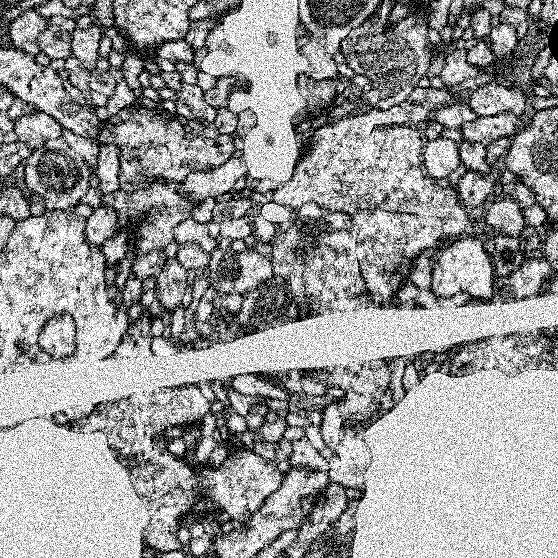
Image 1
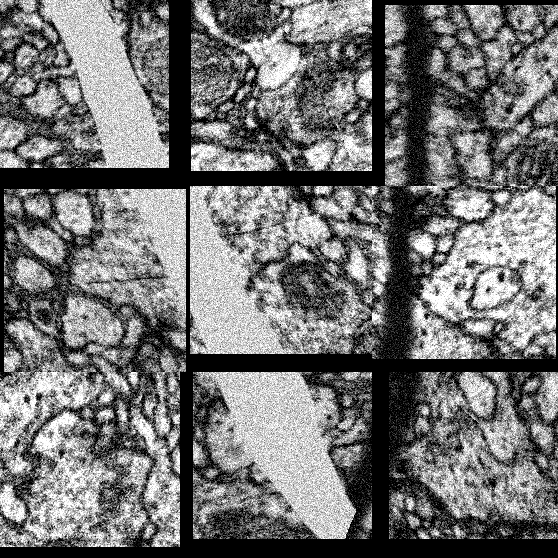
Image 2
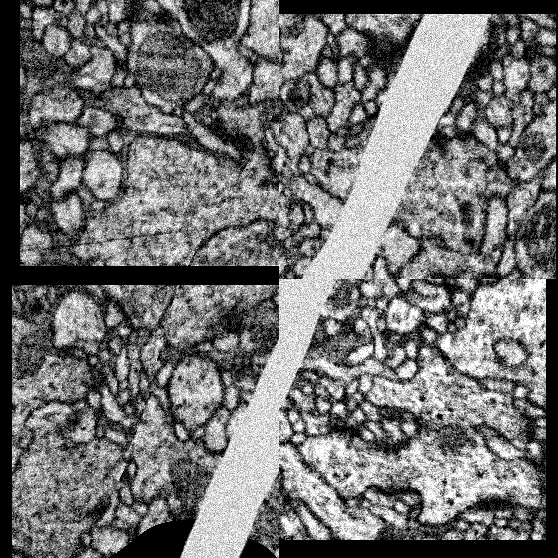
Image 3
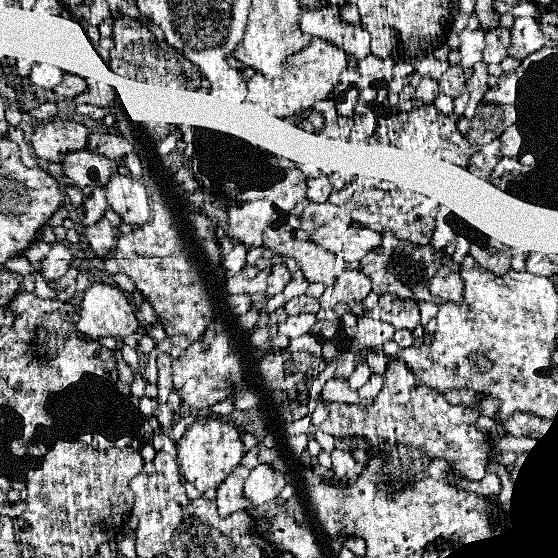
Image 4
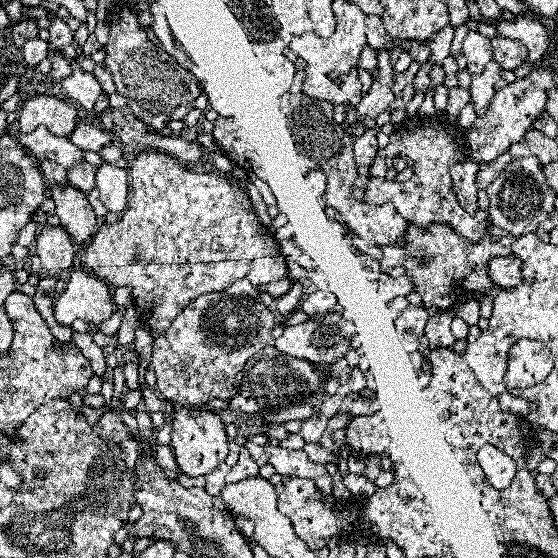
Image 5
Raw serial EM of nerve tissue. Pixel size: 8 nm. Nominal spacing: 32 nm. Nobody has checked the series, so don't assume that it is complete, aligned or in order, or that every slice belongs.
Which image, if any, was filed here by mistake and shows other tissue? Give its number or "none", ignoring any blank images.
none

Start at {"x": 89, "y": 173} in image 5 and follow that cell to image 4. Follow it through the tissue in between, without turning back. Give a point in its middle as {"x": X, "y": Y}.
{"x": 95, "y": 205}

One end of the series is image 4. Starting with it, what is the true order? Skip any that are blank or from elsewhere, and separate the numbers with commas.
4, 3, 1, 2, 5

